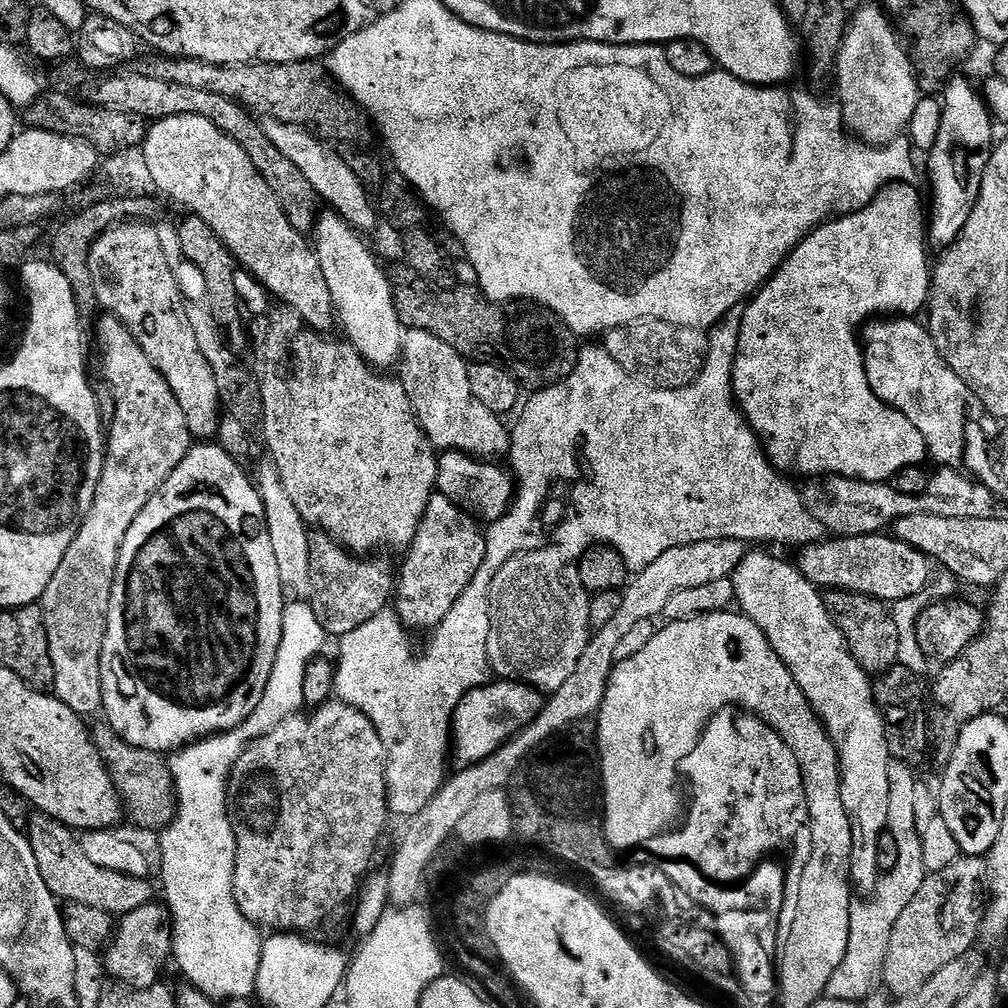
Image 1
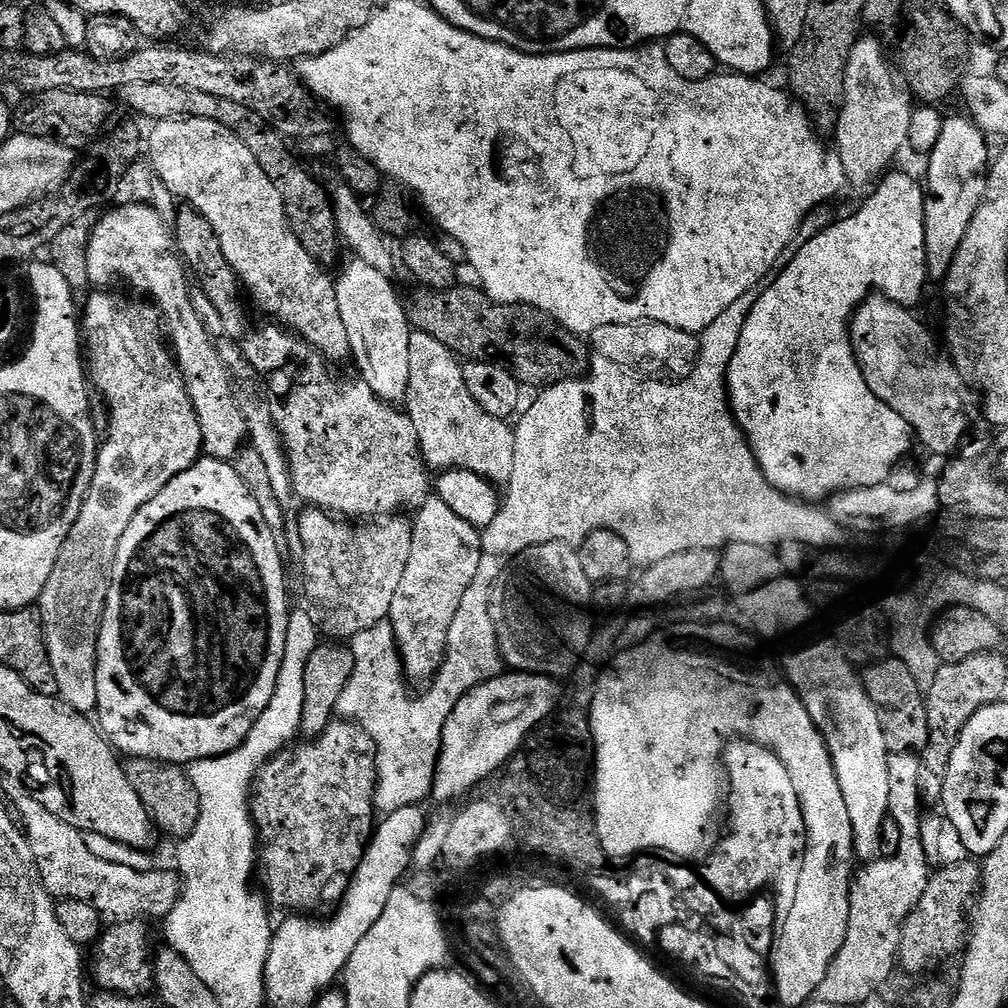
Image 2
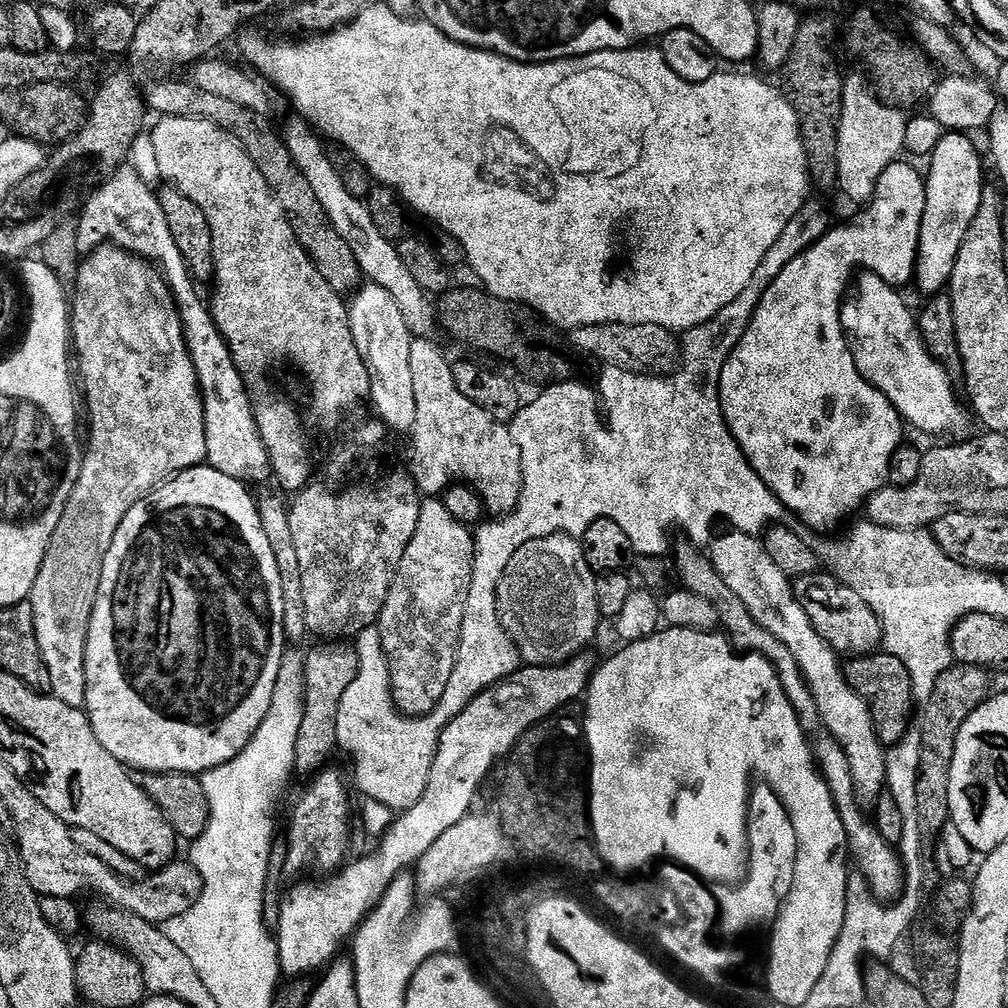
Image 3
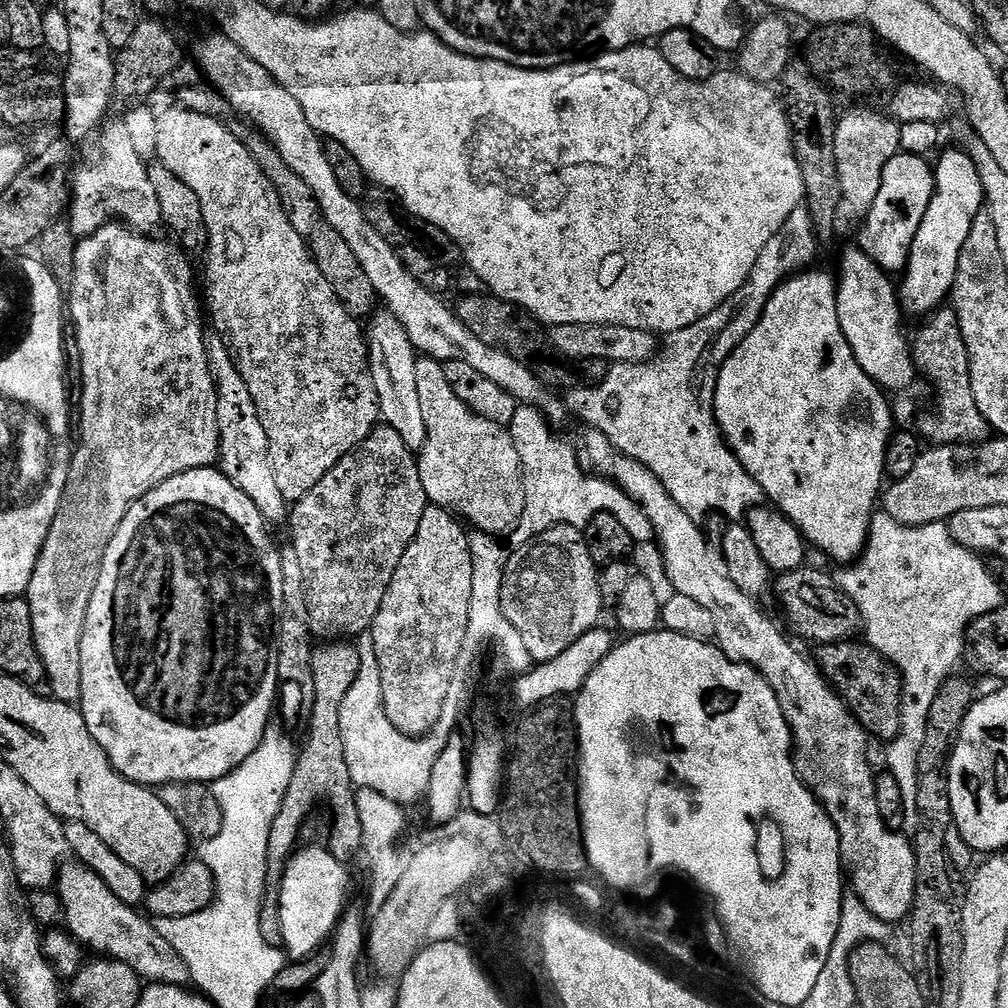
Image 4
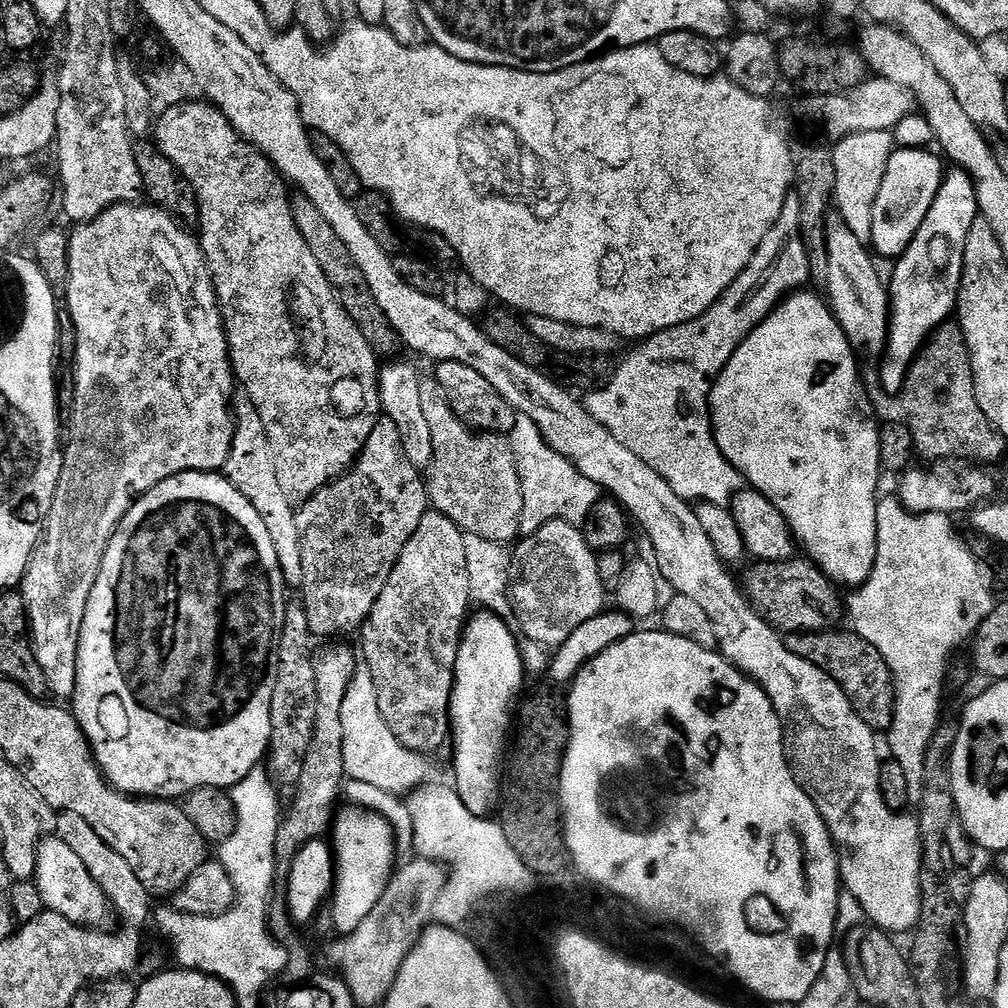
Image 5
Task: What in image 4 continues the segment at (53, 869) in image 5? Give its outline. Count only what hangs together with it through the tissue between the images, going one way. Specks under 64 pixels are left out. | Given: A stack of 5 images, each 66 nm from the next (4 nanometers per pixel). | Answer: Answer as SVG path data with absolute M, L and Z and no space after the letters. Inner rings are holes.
M79 862L65 863L54 888L64 907L64 924L77 944L85 949L93 948L96 951L93 953L126 962L126 966L140 975L141 981L181 986L192 984L190 970L186 962L182 962L178 950L158 934L155 923L143 911L122 902L97 872Z

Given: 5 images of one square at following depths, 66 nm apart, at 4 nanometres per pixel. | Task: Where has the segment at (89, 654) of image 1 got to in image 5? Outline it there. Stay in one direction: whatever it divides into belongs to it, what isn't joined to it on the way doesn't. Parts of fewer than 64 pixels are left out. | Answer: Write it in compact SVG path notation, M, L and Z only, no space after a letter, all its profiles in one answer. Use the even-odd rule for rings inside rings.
M148 202L134 204L116 204L108 208L98 218L81 224L70 235L70 282L66 307L72 315L72 324L76 327L76 389L72 392L72 413L66 416L66 443L64 444L64 461L62 478L58 478L58 490L54 494L48 523L36 553L33 554L28 569L18 589L24 598L28 611L28 623L32 638L32 649L46 674L49 693L57 701L68 702L75 697L78 682L78 642L82 630L82 618L86 618L86 602L90 602L90 590L98 582L98 570L102 570L102 558L116 533L116 527L122 522L125 514L133 504L151 488L158 486L166 478L183 472L219 473L228 461L232 449L232 439L236 433L232 396L234 373L232 358L228 352L228 335L224 332L224 315L220 313L220 303L216 297L216 287L210 274L210 266L200 249L200 241L192 236L187 227L163 208Z

